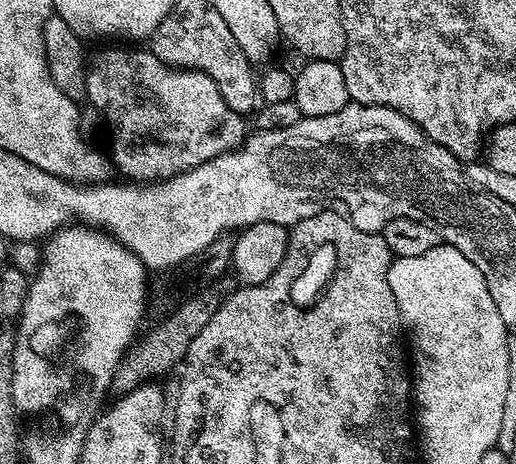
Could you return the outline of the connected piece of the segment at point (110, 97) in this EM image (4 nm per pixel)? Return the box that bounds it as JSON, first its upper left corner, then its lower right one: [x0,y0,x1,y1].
[86,49,248,184]

